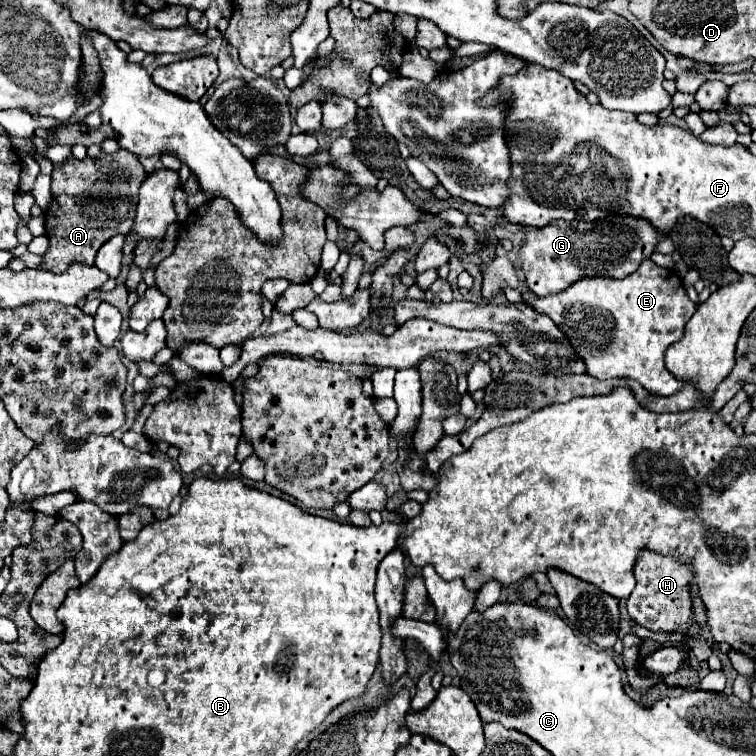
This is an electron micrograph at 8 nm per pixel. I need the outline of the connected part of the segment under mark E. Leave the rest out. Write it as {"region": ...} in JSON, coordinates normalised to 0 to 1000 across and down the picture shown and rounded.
{"region":[[[653,337],[635,351],[635,358],[638,396],[643,401],[659,388],[667,388],[669,380],[688,385],[704,409],[725,417],[749,440],[762,467],[772,475],[778,496],[788,501],[831,499],[868,522],[889,522],[905,512],[878,485],[878,464],[890,454],[889,442],[903,442],[913,417],[921,411],[921,401],[910,396],[902,369],[889,356],[870,353],[860,343],[852,343],[831,369],[770,366],[746,382],[746,388],[730,388],[725,393],[709,393],[696,382],[685,358],[667,337]]]}

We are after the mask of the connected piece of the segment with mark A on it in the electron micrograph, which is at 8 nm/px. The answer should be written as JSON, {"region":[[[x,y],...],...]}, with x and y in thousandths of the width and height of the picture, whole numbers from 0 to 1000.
{"region":[[[159,197],[148,205],[132,205],[127,210],[114,208],[111,213],[103,213],[93,208],[82,221],[77,221],[69,229],[69,266],[61,279],[61,313],[66,316],[66,329],[58,337],[58,353],[71,361],[90,358],[98,348],[124,351],[124,340],[138,319],[143,319],[151,311],[167,311],[175,300],[177,282],[180,282],[180,261],[188,239],[193,237],[193,226],[185,218],[183,208]]]}

